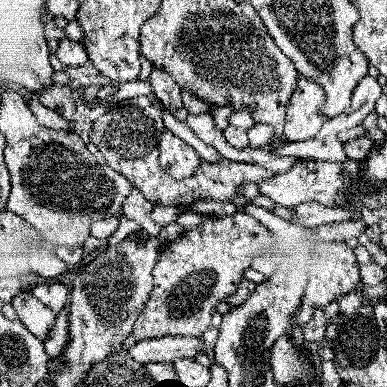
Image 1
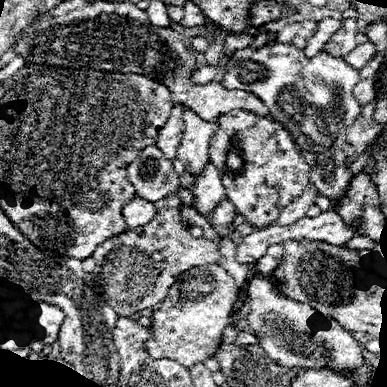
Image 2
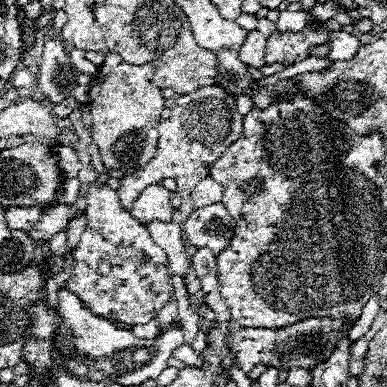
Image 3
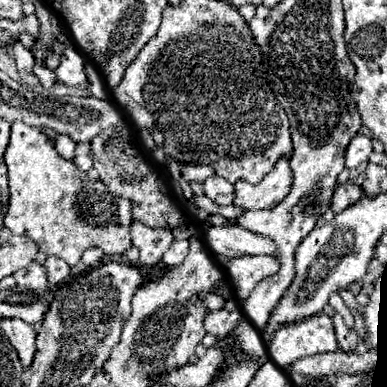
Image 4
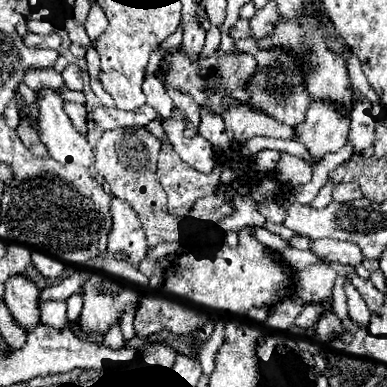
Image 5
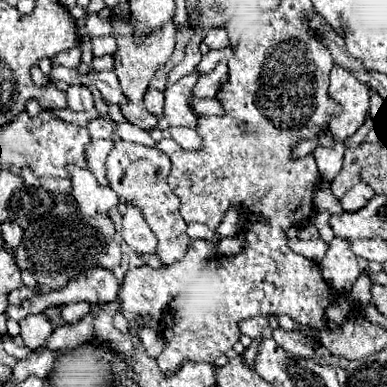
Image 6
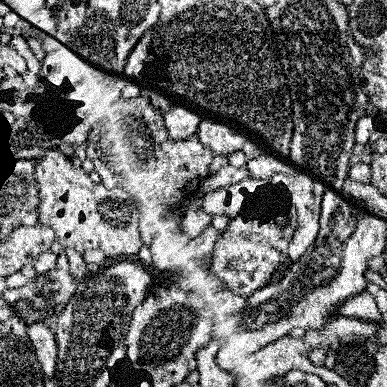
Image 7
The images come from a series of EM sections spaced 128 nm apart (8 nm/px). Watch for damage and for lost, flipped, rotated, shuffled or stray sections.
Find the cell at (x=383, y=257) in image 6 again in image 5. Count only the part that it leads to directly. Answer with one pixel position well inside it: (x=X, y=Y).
(x=333, y=252)

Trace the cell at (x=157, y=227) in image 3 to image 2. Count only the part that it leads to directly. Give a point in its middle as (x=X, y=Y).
(x=193, y=150)

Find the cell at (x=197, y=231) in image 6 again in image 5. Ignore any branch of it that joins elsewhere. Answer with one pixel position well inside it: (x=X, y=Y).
(x=246, y=215)

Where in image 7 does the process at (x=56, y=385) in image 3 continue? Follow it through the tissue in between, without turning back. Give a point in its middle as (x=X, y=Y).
(x=353, y=228)

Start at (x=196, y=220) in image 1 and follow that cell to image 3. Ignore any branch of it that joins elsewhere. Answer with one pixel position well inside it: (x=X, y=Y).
(x=154, y=203)

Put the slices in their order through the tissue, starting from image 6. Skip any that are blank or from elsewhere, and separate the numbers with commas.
6, 5, 1, 4, 7, 2, 3

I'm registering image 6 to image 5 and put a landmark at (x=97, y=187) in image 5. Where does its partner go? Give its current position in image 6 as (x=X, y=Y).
(x=110, y=207)

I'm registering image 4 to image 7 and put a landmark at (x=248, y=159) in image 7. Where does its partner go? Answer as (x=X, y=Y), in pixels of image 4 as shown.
(x=215, y=205)

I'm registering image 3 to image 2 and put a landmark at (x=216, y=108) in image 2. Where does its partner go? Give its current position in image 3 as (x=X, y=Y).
(x=179, y=312)

